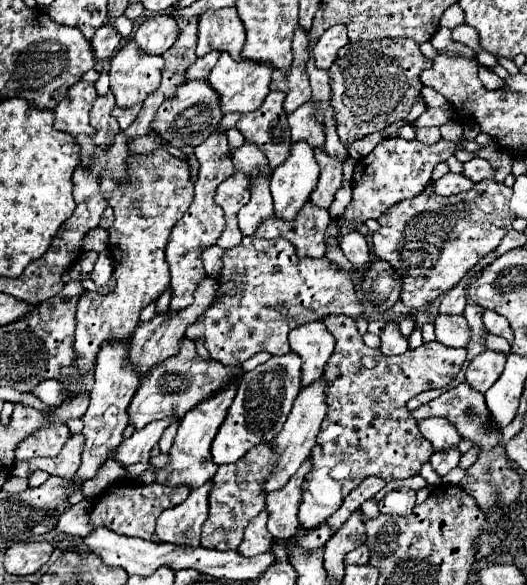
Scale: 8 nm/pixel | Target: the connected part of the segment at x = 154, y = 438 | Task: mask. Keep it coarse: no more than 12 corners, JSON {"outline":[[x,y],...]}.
{"outline":[[164,417],[134,431],[118,447],[116,459],[128,467],[148,463],[162,431],[176,423]]}

